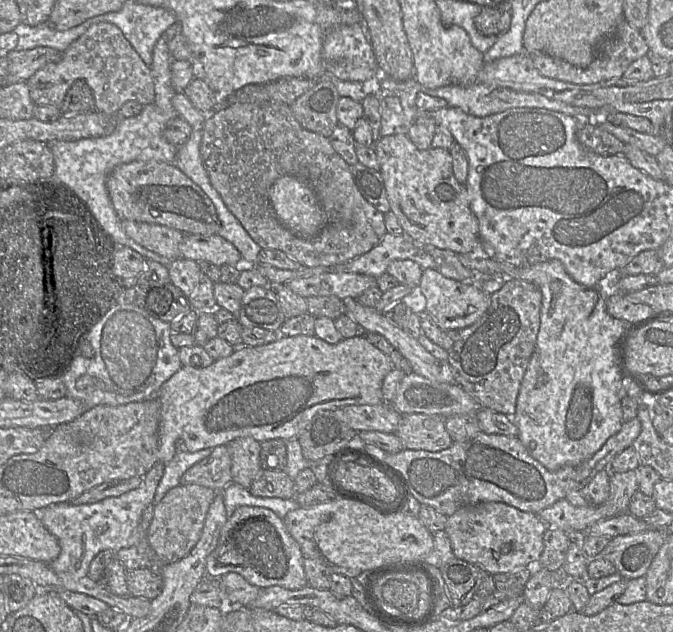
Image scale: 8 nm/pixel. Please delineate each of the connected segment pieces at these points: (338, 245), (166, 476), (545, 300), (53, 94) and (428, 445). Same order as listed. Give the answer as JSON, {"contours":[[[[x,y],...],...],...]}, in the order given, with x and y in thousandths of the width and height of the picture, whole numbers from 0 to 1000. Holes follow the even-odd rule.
{"contours":[[[[339,161],[336,169],[305,191],[297,242],[314,293],[376,381],[389,394],[422,399],[450,422],[495,421],[533,407],[559,389],[575,369],[571,339],[536,309],[519,261],[496,237],[486,217],[456,206],[444,196],[432,177],[431,166],[419,161]],[[419,278],[440,280],[467,302],[484,340],[484,356],[471,373],[461,378],[447,377],[423,361],[413,348],[401,321],[400,301]]],[[[303,709],[291,715],[269,714],[247,733],[230,777],[229,797],[235,796],[253,774],[267,766],[270,752],[282,739],[311,722],[314,715],[314,709]]],[[[642,388],[624,389],[648,413],[675,410],[675,405],[679,405],[682,415],[701,429],[744,437],[752,443],[783,445],[802,457],[805,478],[801,524],[793,557],[773,608],[765,653],[761,658],[770,679],[768,693],[786,720],[817,745],[840,736],[859,736],[878,725],[906,690],[921,680],[927,668],[923,633],[917,623],[924,597],[914,576],[911,546],[932,509],[905,498],[900,491],[900,473],[892,467],[889,456],[874,456],[854,446],[831,411],[765,421],[724,407],[719,400],[679,402]]],[[[160,35],[137,40],[94,84],[89,98],[68,103],[39,131],[53,168],[89,172],[100,146],[117,127],[126,128],[135,139],[143,174],[156,180],[175,180],[190,160],[204,160],[214,168],[224,165],[230,155],[223,106],[212,98],[180,47]]],[[[624,653],[599,655],[587,682],[600,710],[609,712],[632,712],[639,715],[652,715],[667,709],[673,695],[667,688],[661,676],[661,661],[649,657],[633,657]]]]}

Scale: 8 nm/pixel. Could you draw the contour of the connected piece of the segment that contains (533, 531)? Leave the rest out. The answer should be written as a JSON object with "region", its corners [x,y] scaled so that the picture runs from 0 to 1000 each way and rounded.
{"region":[[[715,794],[685,802],[666,816],[660,840],[678,883],[736,910],[799,897],[811,837],[798,813],[777,810],[746,794]]]}

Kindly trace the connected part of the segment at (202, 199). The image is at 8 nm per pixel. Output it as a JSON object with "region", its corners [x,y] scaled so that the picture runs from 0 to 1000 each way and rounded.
{"region":[[[211,253],[180,259],[160,278],[158,296],[178,347],[242,356],[273,372],[316,372],[327,362],[315,318],[259,259]]]}

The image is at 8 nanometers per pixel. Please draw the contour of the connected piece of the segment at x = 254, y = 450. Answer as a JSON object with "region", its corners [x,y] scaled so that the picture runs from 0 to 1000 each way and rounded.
{"region":[[[373,691],[351,693],[337,703],[343,723],[345,763],[368,774],[389,744],[386,699]]]}

